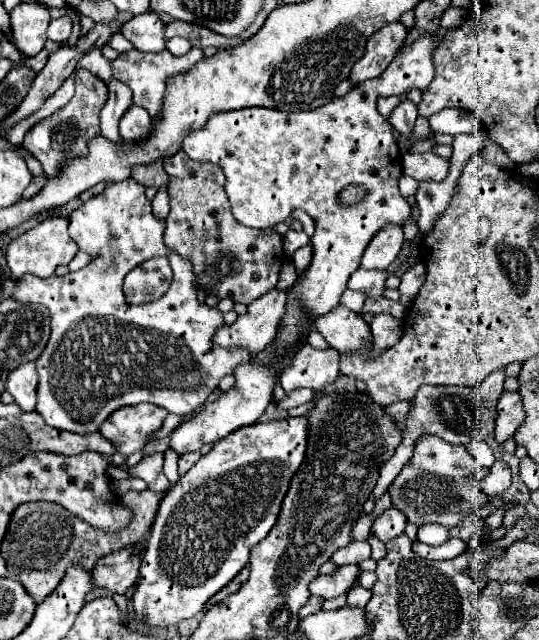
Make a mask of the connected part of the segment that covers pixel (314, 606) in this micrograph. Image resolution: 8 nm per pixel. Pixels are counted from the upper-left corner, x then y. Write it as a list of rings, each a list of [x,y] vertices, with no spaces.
[[[310,598],[302,608],[300,608],[300,618],[306,618],[308,614],[314,614],[314,612],[320,612],[322,610],[322,598]]]

